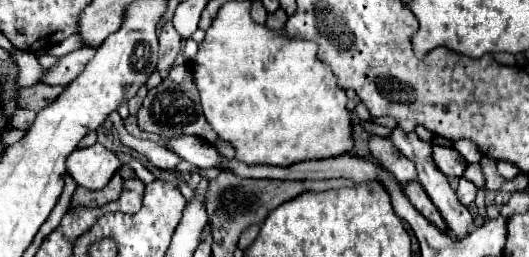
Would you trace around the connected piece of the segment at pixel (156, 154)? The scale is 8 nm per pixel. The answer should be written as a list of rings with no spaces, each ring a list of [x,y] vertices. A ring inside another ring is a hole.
[[[117,111],[110,114],[109,119],[113,122],[113,125],[118,130],[121,142],[138,151],[140,155],[148,157],[158,169],[174,169],[180,159],[174,155],[174,153],[168,153],[168,149],[164,149],[162,143],[154,143],[154,141],[142,141],[142,139],[134,139],[125,129],[123,119],[120,117]]]

